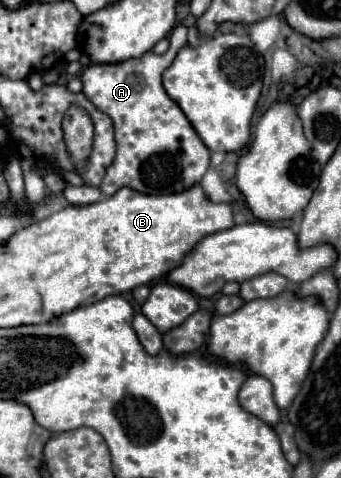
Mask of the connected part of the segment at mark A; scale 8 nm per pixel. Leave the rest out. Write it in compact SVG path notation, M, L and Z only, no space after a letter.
M187 26L173 28L165 54L145 52L141 58L119 64L91 64L81 74L85 96L101 112L109 114L115 124L117 154L99 186L107 196L113 196L123 186L149 194L147 184L171 184L171 192L183 192L199 184L209 170L209 148L201 142L183 110L167 96L161 84L163 70L173 62L177 50L187 44L187 32Z

